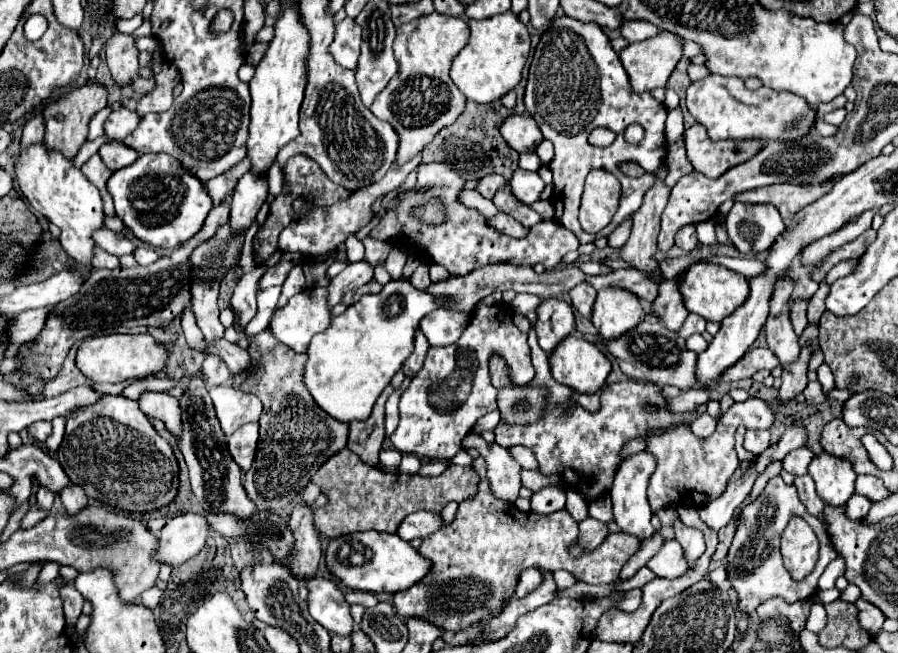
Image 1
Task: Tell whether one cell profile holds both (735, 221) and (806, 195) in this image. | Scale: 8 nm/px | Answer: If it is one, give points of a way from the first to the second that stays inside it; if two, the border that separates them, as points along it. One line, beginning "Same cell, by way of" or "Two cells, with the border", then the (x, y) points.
Two cells, with the border (735, 202), (753, 205), (774, 205), (778, 209), (778, 212), (781, 214), (781, 217), (784, 218), (784, 220), (787, 222)

